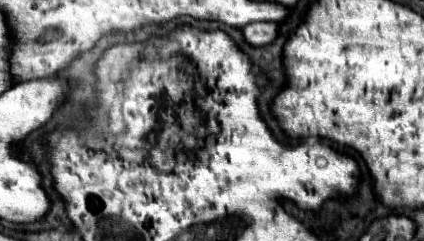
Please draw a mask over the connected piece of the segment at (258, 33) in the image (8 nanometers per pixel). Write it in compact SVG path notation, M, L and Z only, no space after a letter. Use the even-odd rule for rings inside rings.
M250 23L244 27L244 35L246 35L246 41L252 43L252 45L268 45L272 43L280 33L280 25L278 23Z

